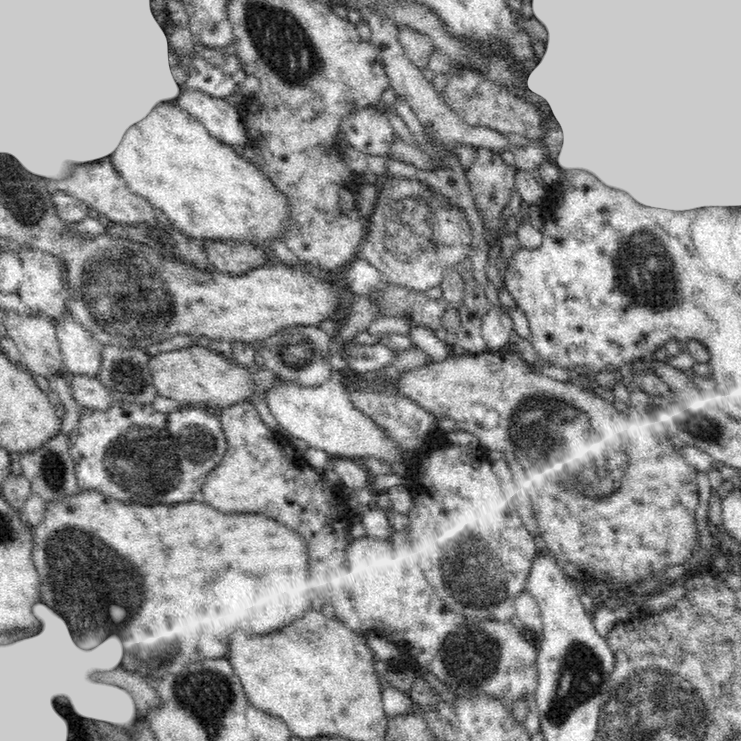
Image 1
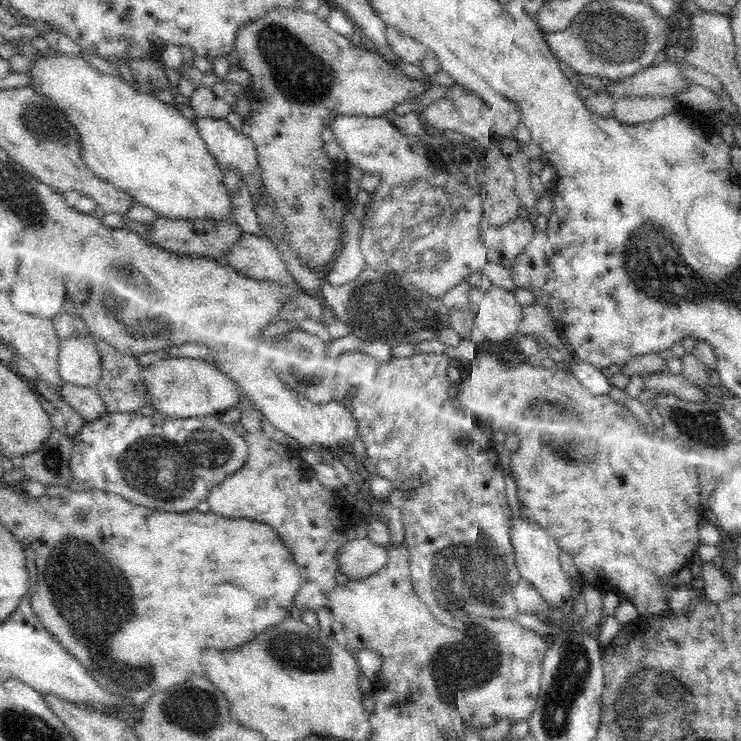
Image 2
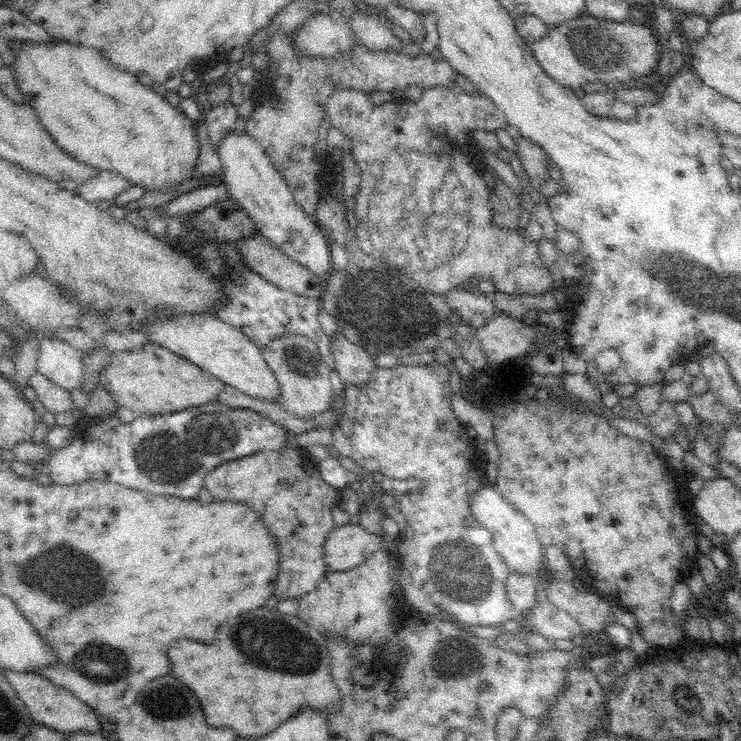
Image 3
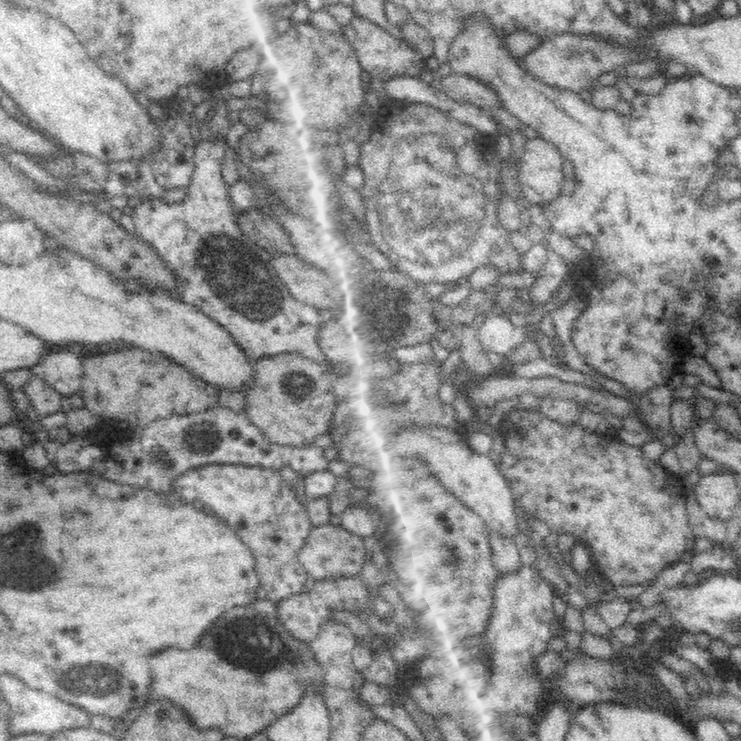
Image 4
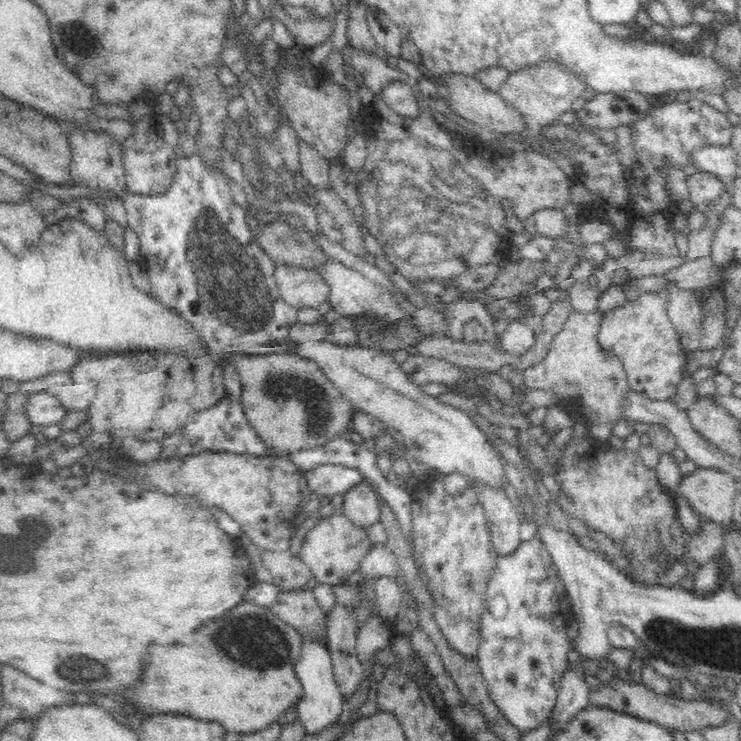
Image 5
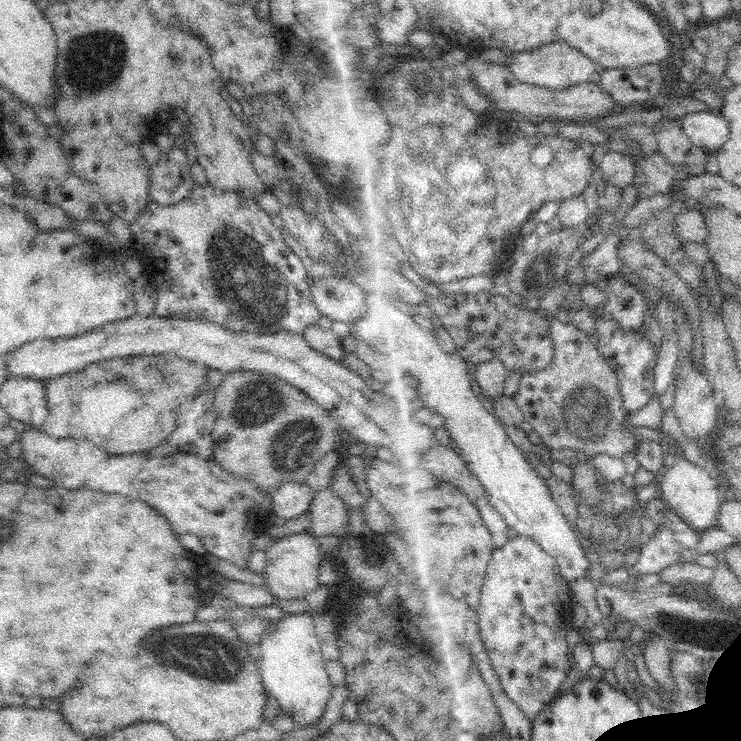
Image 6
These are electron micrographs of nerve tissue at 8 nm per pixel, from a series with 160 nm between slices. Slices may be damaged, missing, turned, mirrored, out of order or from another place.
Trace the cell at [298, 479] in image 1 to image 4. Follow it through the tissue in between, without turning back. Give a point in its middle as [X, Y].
[255, 501]

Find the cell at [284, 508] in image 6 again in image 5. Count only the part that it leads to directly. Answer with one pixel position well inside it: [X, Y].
[324, 480]

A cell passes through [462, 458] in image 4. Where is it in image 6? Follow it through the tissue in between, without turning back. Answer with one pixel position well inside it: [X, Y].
[371, 416]

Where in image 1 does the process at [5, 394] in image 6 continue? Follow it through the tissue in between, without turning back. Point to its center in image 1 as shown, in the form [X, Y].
[83, 353]

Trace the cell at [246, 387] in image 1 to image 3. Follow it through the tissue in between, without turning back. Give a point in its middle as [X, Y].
[152, 379]

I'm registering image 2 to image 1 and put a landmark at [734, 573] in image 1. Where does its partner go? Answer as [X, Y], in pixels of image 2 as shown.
[734, 568]

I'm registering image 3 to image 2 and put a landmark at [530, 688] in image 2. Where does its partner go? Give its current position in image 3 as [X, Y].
[530, 690]

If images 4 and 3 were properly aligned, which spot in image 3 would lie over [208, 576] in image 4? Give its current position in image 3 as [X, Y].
[209, 572]

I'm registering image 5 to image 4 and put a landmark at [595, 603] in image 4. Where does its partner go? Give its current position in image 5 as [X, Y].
[601, 614]

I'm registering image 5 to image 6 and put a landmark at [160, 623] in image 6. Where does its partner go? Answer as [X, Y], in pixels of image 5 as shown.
[187, 614]

